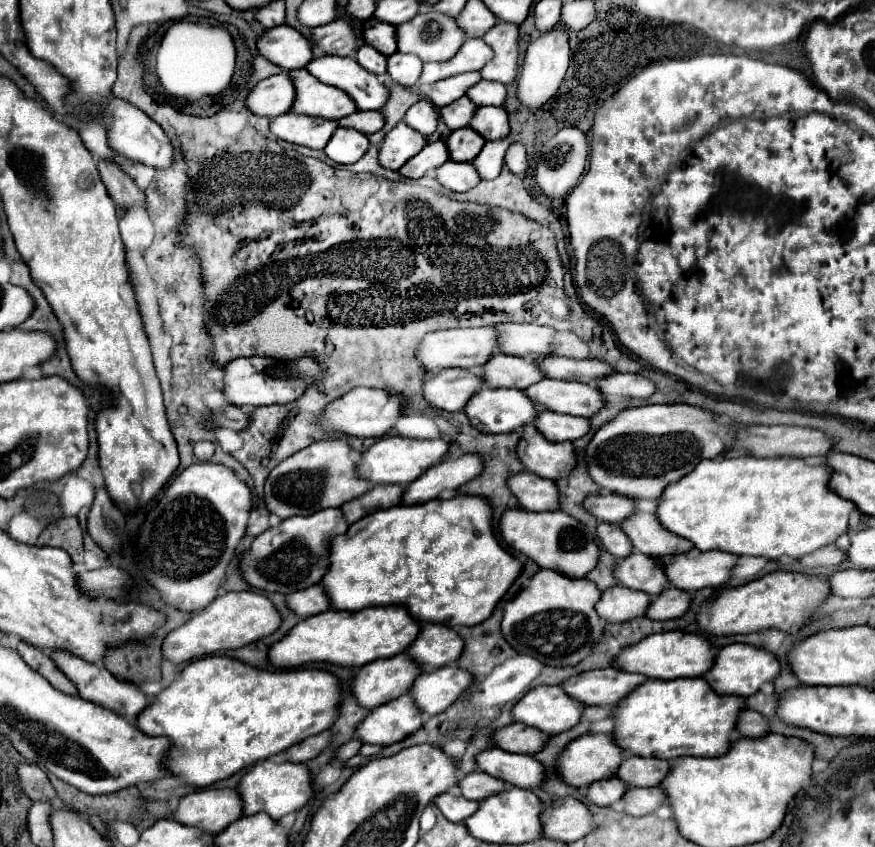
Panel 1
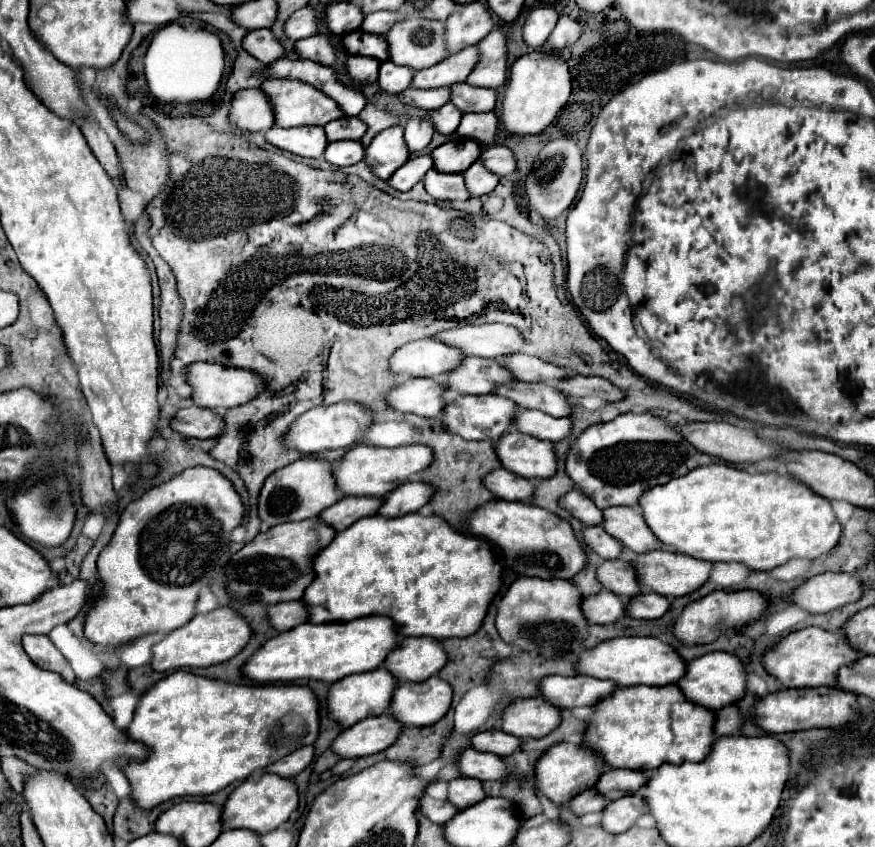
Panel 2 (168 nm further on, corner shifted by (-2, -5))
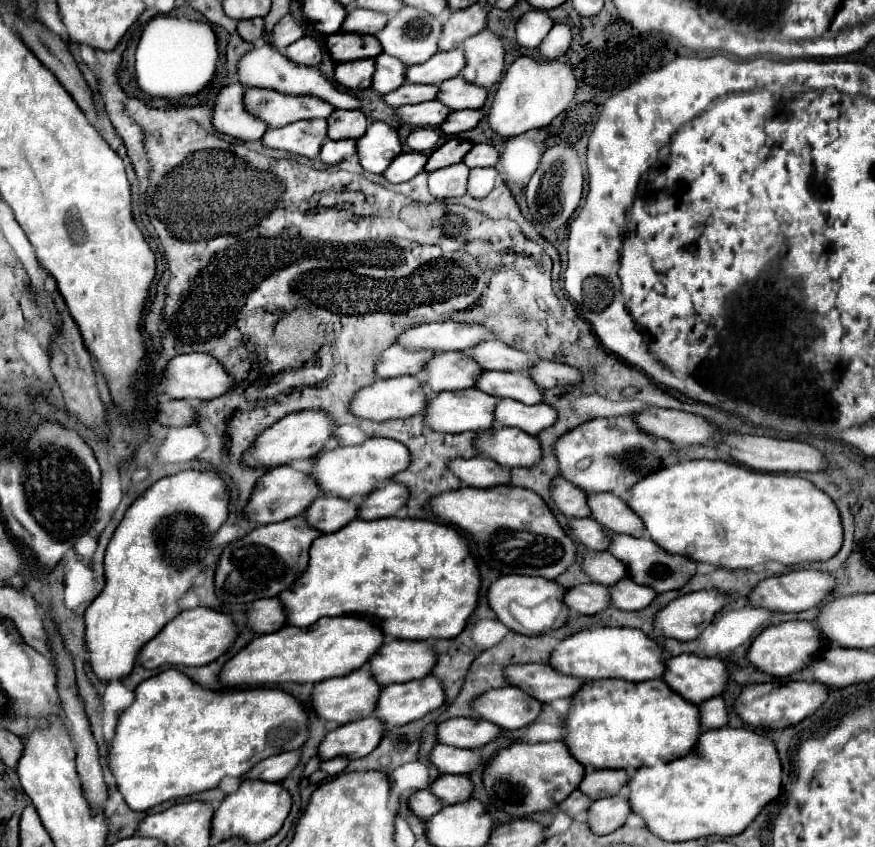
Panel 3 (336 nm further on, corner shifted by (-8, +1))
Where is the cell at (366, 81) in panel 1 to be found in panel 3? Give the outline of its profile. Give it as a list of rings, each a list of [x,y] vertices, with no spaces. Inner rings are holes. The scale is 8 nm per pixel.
[[[264,44],[262,48],[252,48],[250,52],[246,52],[240,60],[238,60],[238,80],[242,86],[252,86],[252,88],[268,88],[268,90],[278,90],[280,94],[306,94],[306,96],[314,96],[320,98],[328,104],[332,104],[334,108],[344,108],[344,110],[352,110],[358,108],[358,100],[354,96],[350,96],[348,92],[338,90],[332,82],[328,82],[320,70],[316,68],[308,68],[308,66],[298,66],[294,62],[290,62],[284,54],[280,54],[278,50],[272,50],[272,46]]]

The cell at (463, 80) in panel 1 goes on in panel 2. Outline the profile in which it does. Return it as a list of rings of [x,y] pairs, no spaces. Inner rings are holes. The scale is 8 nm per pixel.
[[[408,88],[402,98],[406,104],[424,108],[424,110],[438,110],[444,104],[450,102],[450,88],[434,88],[434,90],[420,90],[420,88]]]

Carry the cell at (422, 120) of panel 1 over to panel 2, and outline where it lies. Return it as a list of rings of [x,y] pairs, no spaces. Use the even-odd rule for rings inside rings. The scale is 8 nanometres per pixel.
[[[410,118],[404,128],[404,140],[408,144],[408,150],[418,152],[418,150],[426,148],[428,142],[432,140],[432,134],[434,134],[434,126],[430,120]]]

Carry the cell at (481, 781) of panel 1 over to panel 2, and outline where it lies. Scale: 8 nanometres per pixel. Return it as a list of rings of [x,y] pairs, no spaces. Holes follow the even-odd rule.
[[[456,778],[448,782],[448,800],[452,800],[460,810],[470,804],[478,804],[478,800],[486,798],[480,780],[474,778]]]

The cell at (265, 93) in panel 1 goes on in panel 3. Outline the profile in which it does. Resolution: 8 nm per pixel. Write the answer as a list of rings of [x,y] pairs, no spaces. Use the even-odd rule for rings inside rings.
[[[240,82],[224,86],[216,94],[212,126],[216,128],[216,132],[228,134],[244,142],[260,140],[262,134],[266,132],[266,126],[264,122],[252,118],[252,114],[244,110],[242,98],[244,98],[244,86]]]

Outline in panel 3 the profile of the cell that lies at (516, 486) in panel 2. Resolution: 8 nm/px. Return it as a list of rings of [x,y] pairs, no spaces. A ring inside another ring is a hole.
[[[454,458],[448,462],[450,472],[464,484],[474,488],[492,488],[508,482],[508,468],[488,458]]]

